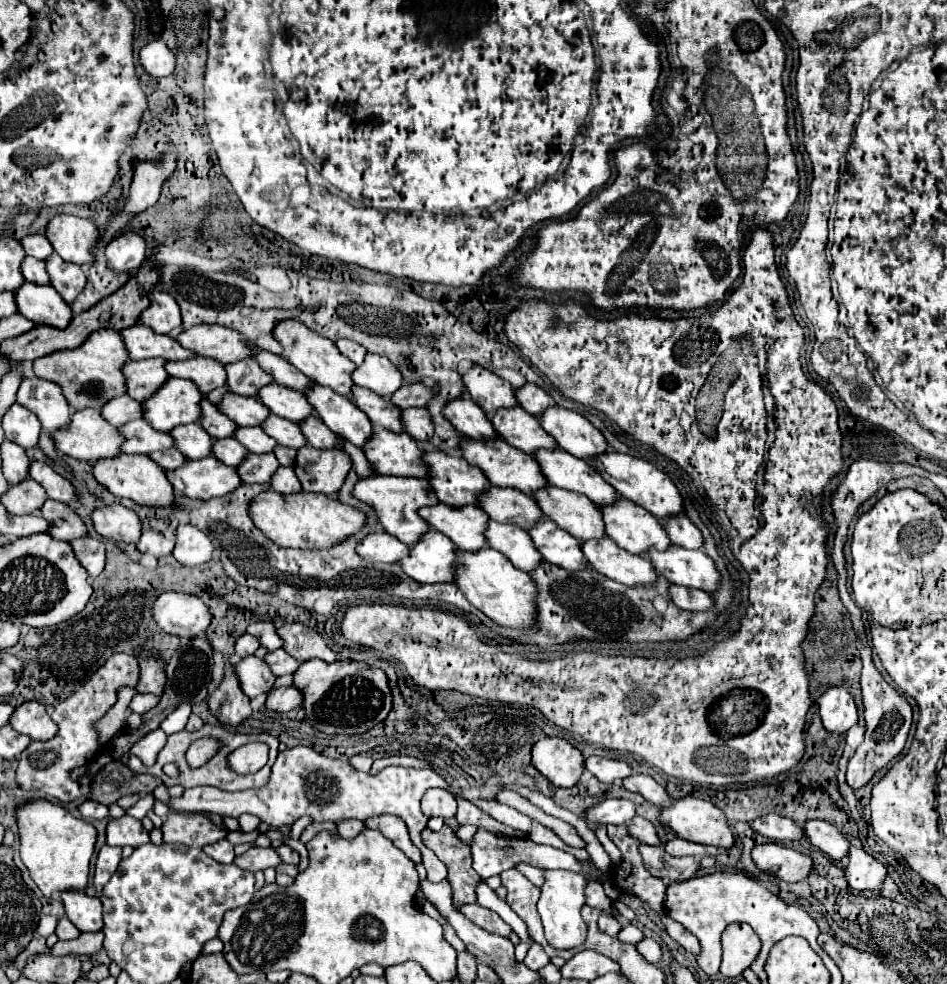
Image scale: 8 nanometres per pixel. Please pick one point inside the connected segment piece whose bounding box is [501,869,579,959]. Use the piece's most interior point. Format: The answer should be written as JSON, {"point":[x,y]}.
{"point":[522,895]}

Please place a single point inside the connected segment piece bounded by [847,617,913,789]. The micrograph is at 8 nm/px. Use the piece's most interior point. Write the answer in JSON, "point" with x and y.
{"point":[888,715]}

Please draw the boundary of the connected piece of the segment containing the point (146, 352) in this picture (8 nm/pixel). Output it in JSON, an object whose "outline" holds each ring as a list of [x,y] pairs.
{"outline":[[[139,323],[135,327],[123,329],[121,335],[133,361],[153,359],[153,357],[161,357],[165,361],[181,361],[181,359],[197,357],[193,351],[177,343],[177,339],[169,335],[159,335],[153,329],[139,325]]]}

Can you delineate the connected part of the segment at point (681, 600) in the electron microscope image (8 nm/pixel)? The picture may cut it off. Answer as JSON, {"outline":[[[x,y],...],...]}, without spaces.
{"outline":[[[671,585],[669,593],[671,593],[673,603],[685,611],[709,611],[715,605],[713,597],[705,595],[705,591],[693,591],[689,587]]]}

